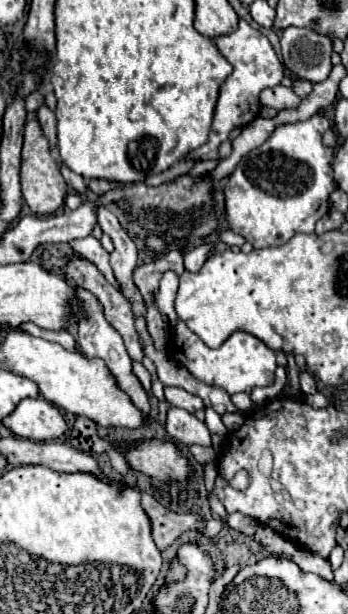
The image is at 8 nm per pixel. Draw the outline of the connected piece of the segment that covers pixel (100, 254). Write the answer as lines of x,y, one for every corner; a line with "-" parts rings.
87,236
81,240
73,240
71,246
77,254
81,254
89,262
93,262
105,274
105,278
113,284
113,270
109,268
109,252
105,252
105,248
101,246
101,242
97,238

